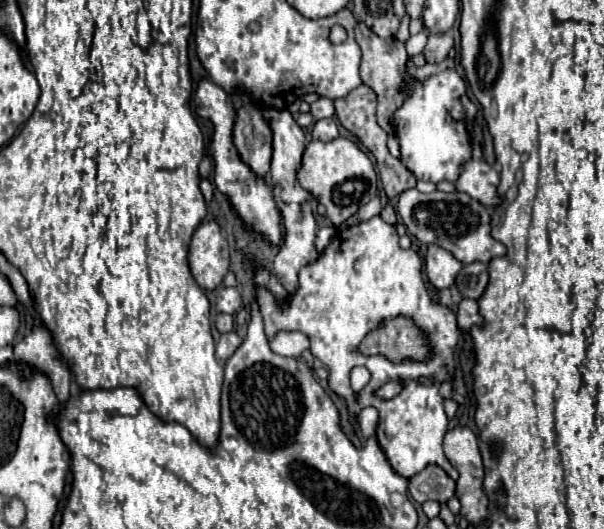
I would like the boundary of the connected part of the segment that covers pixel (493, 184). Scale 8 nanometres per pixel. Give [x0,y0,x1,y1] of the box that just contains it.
[455,159,499,207]

